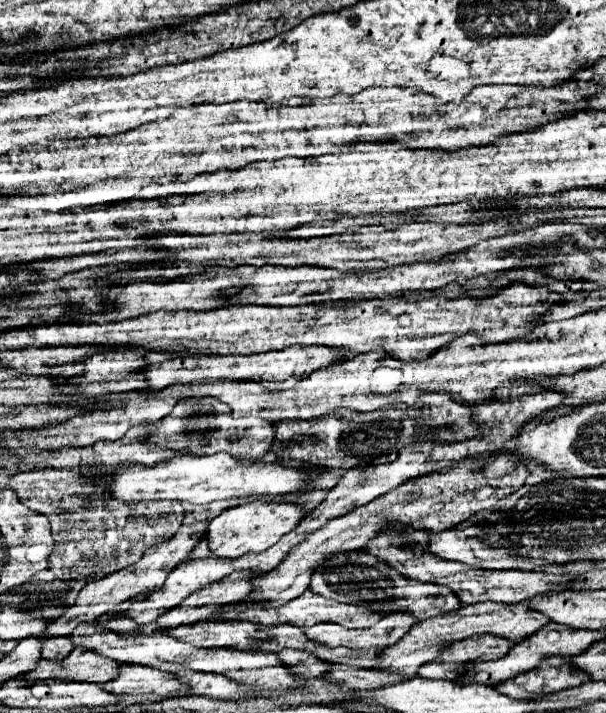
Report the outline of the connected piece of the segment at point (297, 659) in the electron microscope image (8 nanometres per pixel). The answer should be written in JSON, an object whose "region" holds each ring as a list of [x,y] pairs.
{"region":[[[284,649],[278,653],[278,657],[286,663],[286,665],[292,665],[292,663],[302,663],[302,661],[316,661],[318,657],[316,655],[310,655],[310,653],[300,653],[300,651],[294,651],[294,649]]]}

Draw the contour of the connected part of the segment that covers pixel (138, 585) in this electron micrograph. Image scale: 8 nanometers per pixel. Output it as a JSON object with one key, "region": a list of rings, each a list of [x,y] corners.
{"region":[[[196,523],[196,525],[190,525],[190,527],[182,525],[170,539],[164,539],[164,541],[152,545],[150,549],[146,549],[146,553],[142,555],[142,559],[138,563],[134,563],[134,565],[130,565],[126,569],[114,571],[114,573],[106,575],[104,579],[86,583],[86,587],[78,593],[76,603],[64,615],[66,619],[72,619],[74,623],[54,623],[54,621],[50,621],[48,623],[48,629],[46,629],[46,637],[50,637],[50,635],[70,635],[72,629],[78,623],[82,623],[82,621],[94,621],[102,613],[110,613],[112,611],[112,605],[116,605],[120,601],[126,601],[130,597],[136,597],[140,593],[150,593],[150,591],[158,589],[158,585],[162,585],[166,581],[168,573],[178,563],[182,563],[188,557],[188,553],[196,547],[196,543],[200,541],[200,537],[206,533],[206,527],[208,527],[208,523]]]}

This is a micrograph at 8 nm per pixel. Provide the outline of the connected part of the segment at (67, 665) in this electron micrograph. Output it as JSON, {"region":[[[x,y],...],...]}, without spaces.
{"region":[[[76,647],[70,651],[68,659],[64,661],[48,661],[40,659],[34,671],[24,673],[26,681],[92,681],[92,683],[104,683],[108,679],[116,677],[116,669],[120,663],[98,657],[90,653],[88,649]]]}

